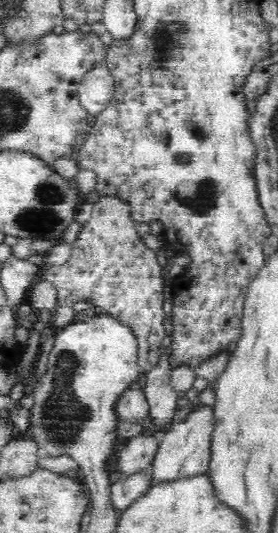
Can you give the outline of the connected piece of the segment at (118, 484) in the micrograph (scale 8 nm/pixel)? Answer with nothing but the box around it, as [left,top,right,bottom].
[111,471,152,512]

